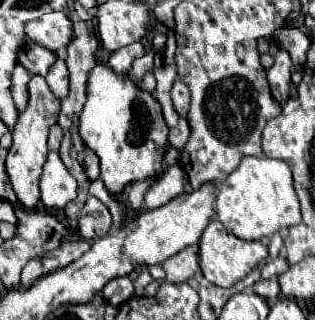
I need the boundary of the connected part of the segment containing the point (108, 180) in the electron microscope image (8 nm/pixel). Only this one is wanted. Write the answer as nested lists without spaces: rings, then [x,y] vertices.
[[[96,63],[88,73],[86,95],[88,99],[80,113],[78,133],[84,145],[100,159],[100,179],[106,191],[110,195],[122,193],[136,181],[160,177],[164,171],[164,153],[168,149],[168,127],[162,117],[162,107],[152,93],[142,91],[128,75],[118,75],[108,65]]]

